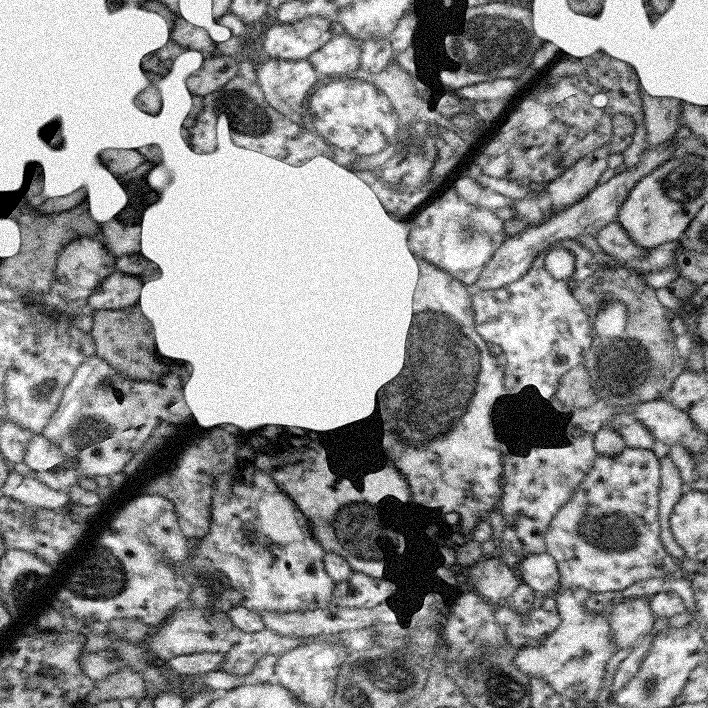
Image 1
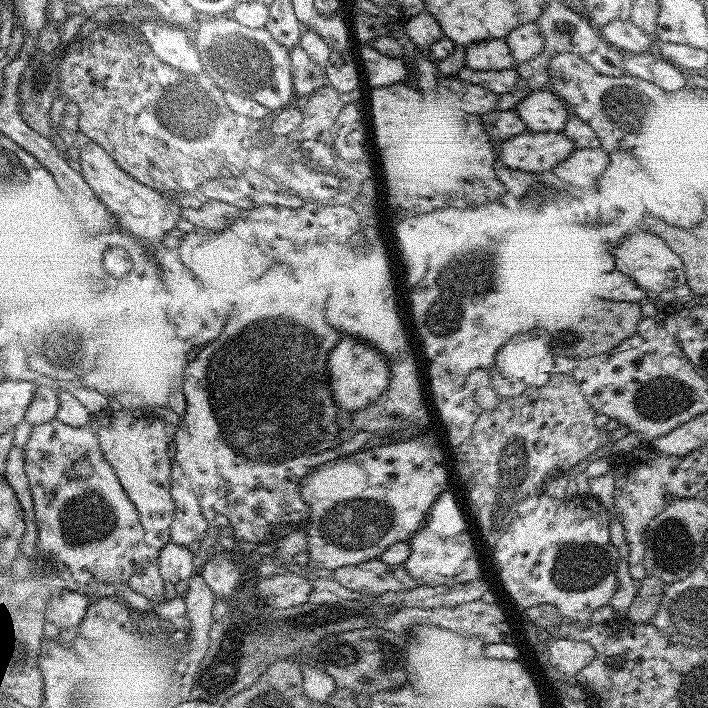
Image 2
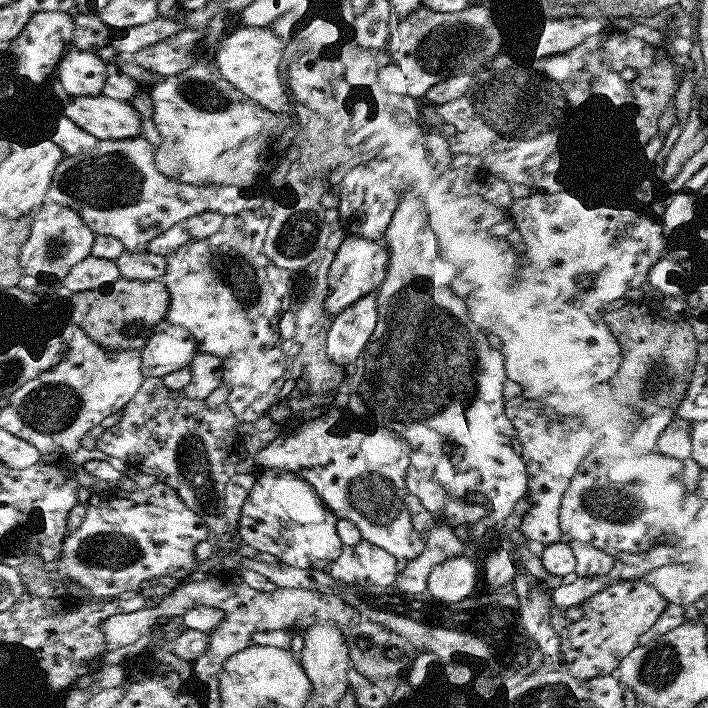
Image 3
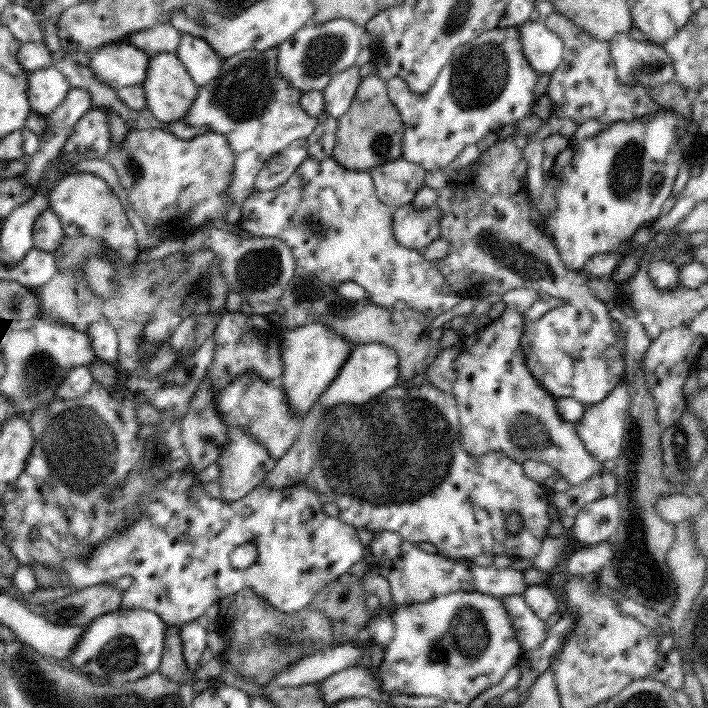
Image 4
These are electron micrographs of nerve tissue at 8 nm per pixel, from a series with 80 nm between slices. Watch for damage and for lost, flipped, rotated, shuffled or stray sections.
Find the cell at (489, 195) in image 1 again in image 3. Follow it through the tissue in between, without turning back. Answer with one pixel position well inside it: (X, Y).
(471, 214)

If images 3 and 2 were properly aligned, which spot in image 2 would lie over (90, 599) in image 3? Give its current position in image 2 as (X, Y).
(597, 626)

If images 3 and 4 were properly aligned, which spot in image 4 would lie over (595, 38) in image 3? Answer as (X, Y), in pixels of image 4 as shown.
(6, 492)

